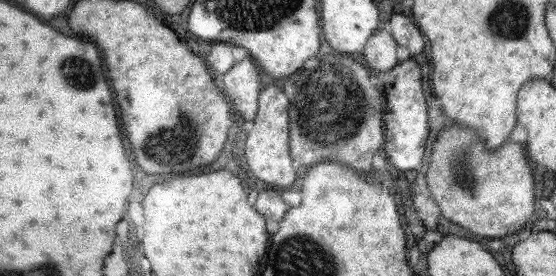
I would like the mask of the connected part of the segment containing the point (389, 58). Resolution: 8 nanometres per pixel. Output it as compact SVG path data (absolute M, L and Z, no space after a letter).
M382 29L367 41L367 47L361 52L365 57L365 63L377 71L387 72L399 63L397 57L397 45L388 29Z

